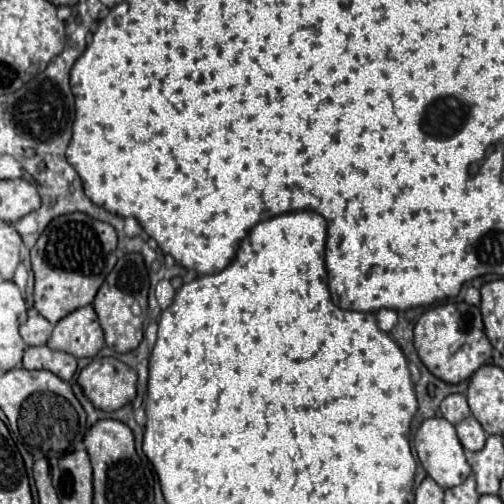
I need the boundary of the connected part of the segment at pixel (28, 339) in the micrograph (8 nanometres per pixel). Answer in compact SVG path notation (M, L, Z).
M41 314L27 318L27 322L21 326L21 338L25 344L29 346L39 346L45 344L53 332L53 324L49 320L45 320Z

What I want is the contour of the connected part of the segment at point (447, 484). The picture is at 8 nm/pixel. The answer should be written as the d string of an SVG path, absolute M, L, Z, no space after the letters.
M429 418L425 420L419 430L415 432L415 450L417 450L417 456L423 464L423 468L427 470L427 474L441 486L441 488L453 488L453 486L459 486L469 474L471 474L471 466L467 464L465 460L465 452L463 452L463 446L457 438L457 432L455 432L455 426L451 422L447 422L445 418Z

